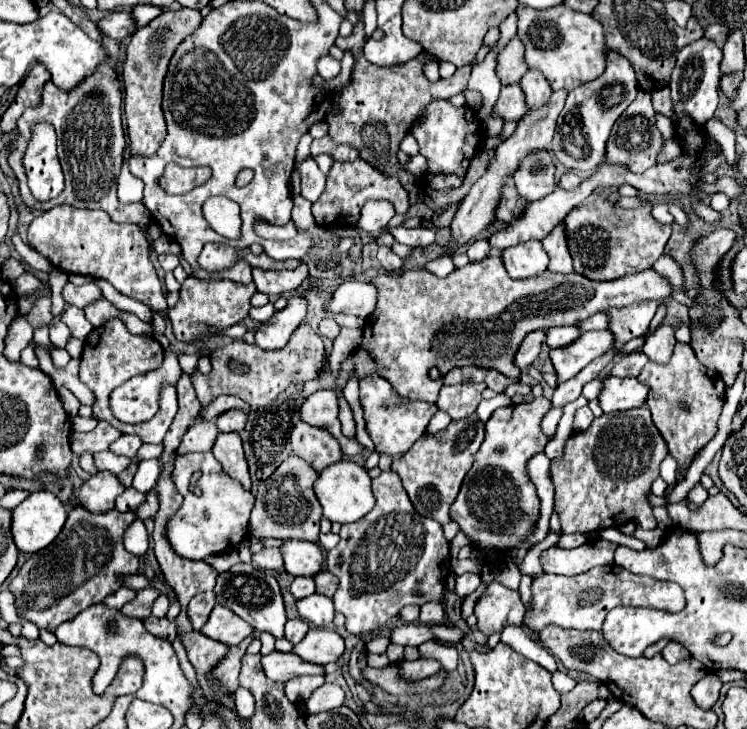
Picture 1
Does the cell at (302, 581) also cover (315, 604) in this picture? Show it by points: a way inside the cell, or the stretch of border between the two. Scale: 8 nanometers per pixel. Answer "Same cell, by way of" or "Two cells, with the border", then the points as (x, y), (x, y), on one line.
Two cells, with the border (297, 601), (301, 598), (306, 598), (307, 596), (311, 596), (311, 594), (316, 593)

